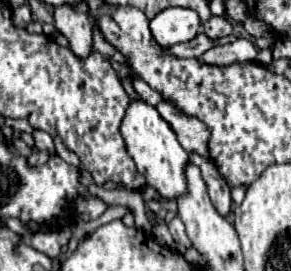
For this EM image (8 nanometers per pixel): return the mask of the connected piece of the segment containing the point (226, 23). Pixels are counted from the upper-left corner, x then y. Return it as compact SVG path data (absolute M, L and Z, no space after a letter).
M212 16L204 24L204 34L208 34L210 38L228 36L228 34L232 34L232 24L230 24L230 20L226 16Z

